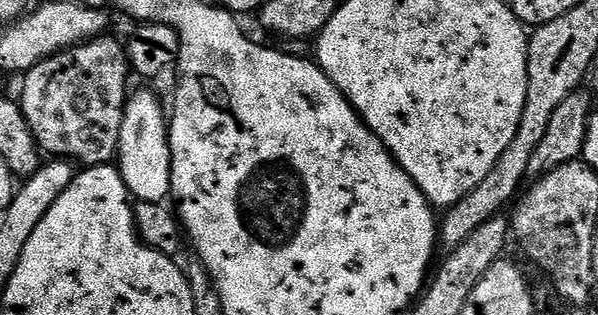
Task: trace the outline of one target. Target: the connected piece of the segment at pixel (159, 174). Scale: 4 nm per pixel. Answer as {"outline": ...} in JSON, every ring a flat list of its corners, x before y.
{"outline":[[146,89,127,98,124,119,121,120,120,143,116,164,125,187,137,201,165,202,171,187,171,149,166,111]]}

